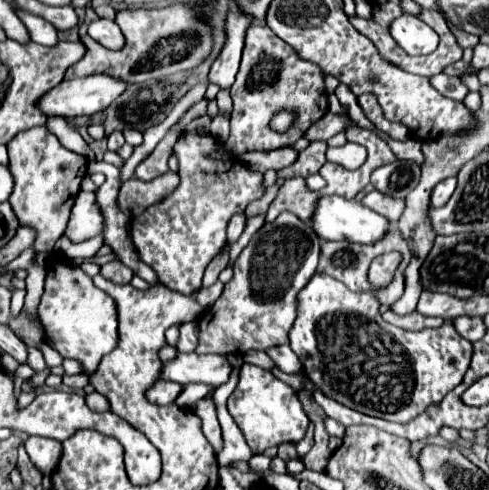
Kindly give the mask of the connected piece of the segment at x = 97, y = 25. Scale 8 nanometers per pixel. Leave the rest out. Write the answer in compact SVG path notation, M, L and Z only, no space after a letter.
M99 18L99 20L91 22L89 24L89 36L95 42L99 42L101 46L111 48L111 50L119 50L125 44L125 38L123 38L119 26L115 22L111 22L111 20L101 20Z

